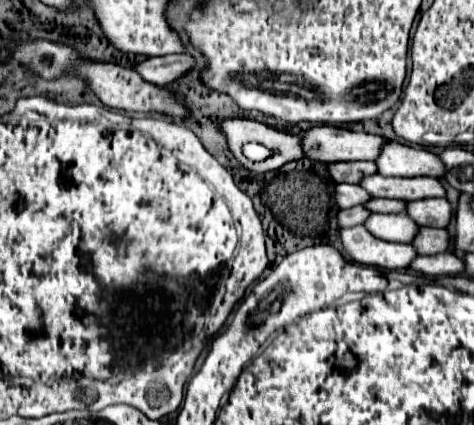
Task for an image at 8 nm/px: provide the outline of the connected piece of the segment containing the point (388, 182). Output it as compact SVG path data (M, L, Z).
M373 174L363 178L361 186L375 198L399 198L405 202L445 196L445 188L437 178L385 178Z

